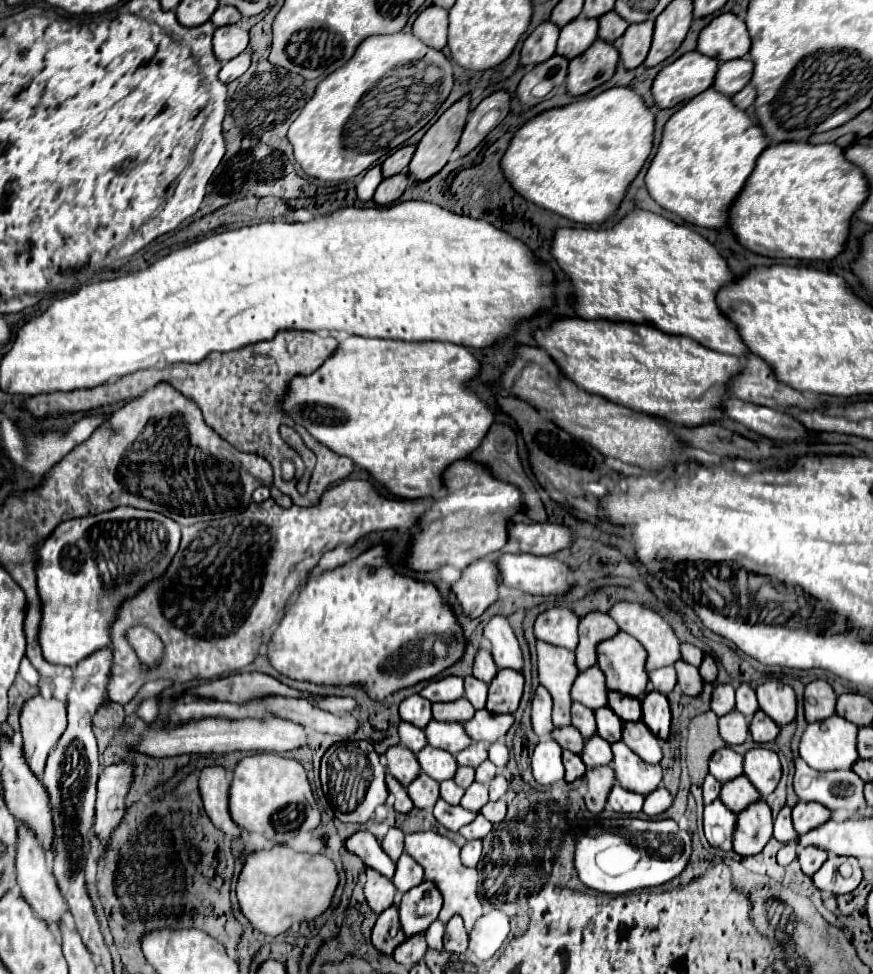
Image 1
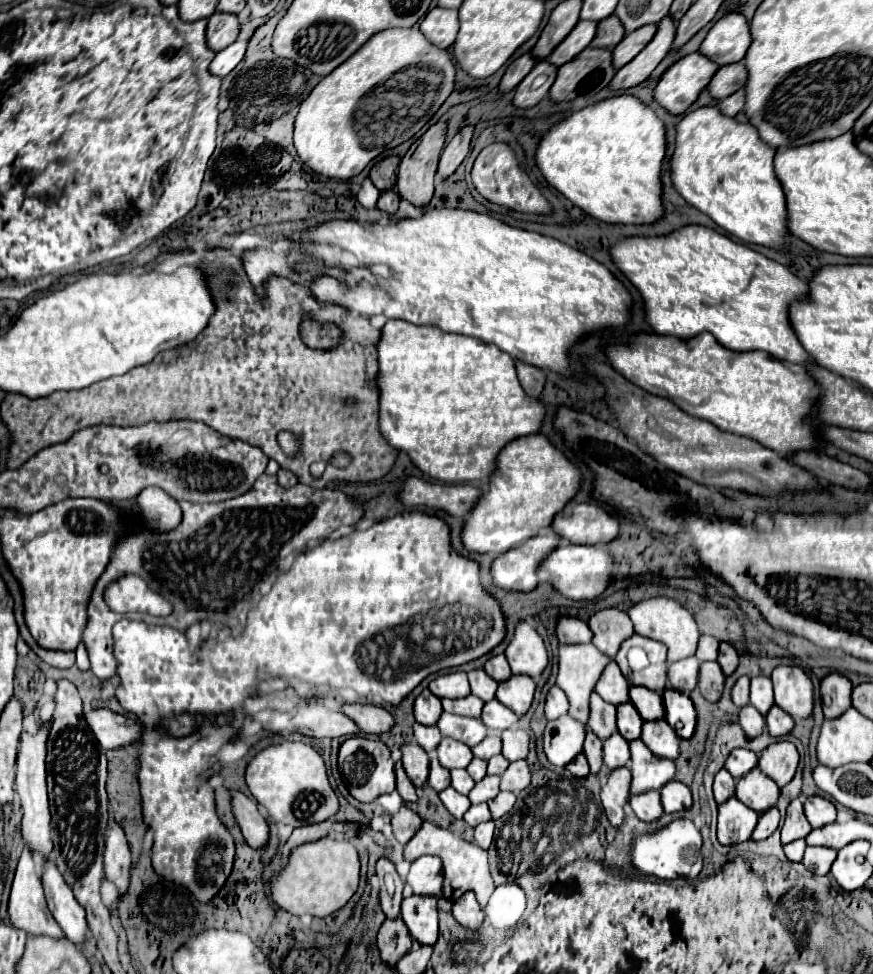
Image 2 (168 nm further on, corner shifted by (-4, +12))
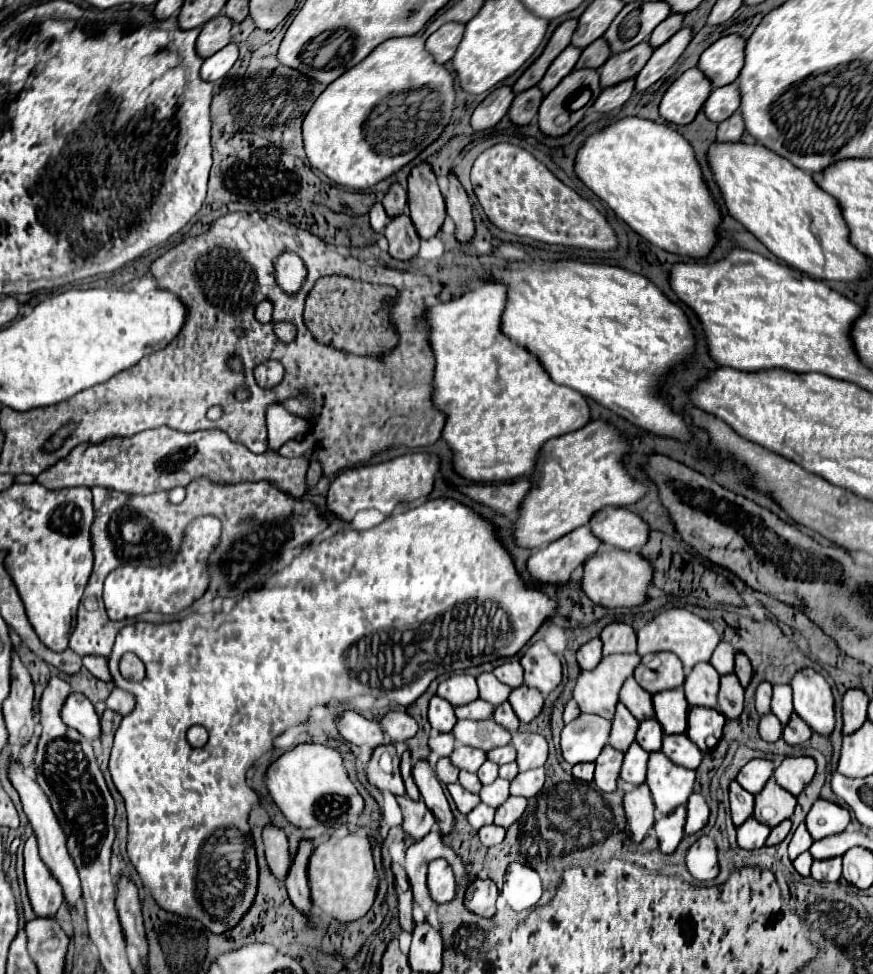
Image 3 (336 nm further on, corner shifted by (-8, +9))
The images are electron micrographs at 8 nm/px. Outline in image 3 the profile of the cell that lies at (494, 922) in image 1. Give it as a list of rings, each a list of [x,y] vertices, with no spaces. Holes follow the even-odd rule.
[[[519,861],[507,867],[501,895],[511,909],[525,911],[533,907],[539,901],[541,891],[543,891],[543,883],[541,883],[541,877],[535,873],[535,869]]]

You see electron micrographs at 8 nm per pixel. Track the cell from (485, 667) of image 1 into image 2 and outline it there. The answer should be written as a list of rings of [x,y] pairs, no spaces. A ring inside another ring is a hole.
[[[495,654],[493,658],[489,658],[487,664],[485,664],[485,672],[487,672],[493,680],[497,680],[497,682],[507,680],[507,678],[511,676],[511,668],[509,668],[507,658],[505,658],[503,654]]]

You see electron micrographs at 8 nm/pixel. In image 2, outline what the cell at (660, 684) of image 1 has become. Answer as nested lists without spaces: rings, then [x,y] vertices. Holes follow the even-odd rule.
[[[695,656],[669,664],[667,670],[667,686],[675,690],[693,690],[697,686],[697,672],[699,660]]]

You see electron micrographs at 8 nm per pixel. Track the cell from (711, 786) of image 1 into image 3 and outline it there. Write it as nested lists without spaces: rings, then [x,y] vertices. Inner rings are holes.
[[[737,781],[731,783],[731,817],[735,825],[741,825],[743,821],[747,821],[747,817],[753,815],[753,807],[755,807],[755,797],[751,793],[747,793]]]

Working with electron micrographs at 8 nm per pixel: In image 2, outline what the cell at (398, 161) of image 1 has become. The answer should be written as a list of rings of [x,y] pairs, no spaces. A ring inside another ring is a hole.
[[[385,156],[383,160],[379,160],[371,172],[369,178],[371,182],[379,188],[379,190],[387,190],[395,186],[395,174],[397,174],[397,166],[401,162],[401,156]]]

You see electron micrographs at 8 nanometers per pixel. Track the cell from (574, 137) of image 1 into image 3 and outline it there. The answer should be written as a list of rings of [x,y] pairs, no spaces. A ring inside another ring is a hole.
[[[627,117],[605,127],[579,149],[575,173],[627,225],[669,253],[705,259],[719,243],[723,203],[709,187],[693,147],[669,125]]]

